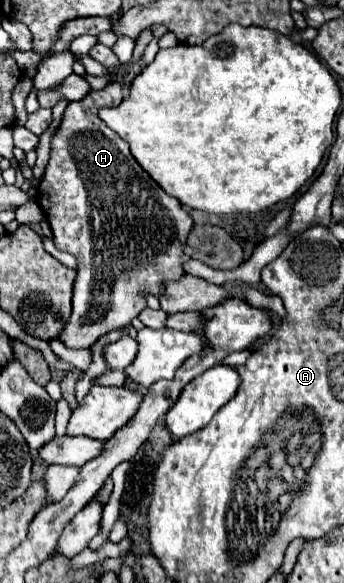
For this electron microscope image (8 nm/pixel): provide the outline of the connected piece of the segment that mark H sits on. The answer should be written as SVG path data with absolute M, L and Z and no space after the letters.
M126 74L110 80L102 90L90 90L84 100L70 102L66 106L62 122L52 138L50 162L38 184L38 204L54 232L56 248L78 260L72 316L58 336L64 346L72 350L92 348L108 332L128 326L132 318L146 308L142 292L160 296L162 282L184 276L182 264L190 260L184 254L184 244L188 232L192 230L192 218L182 210L182 204L176 198L160 190L160 186L140 168L140 164L136 164L128 144L106 124L102 124L102 120L98 120L100 108L120 104L124 78Z

